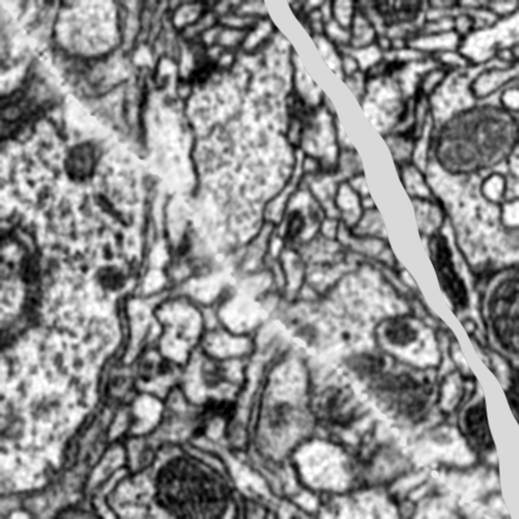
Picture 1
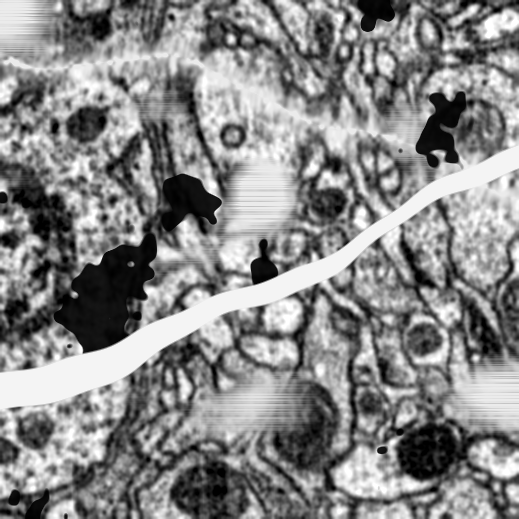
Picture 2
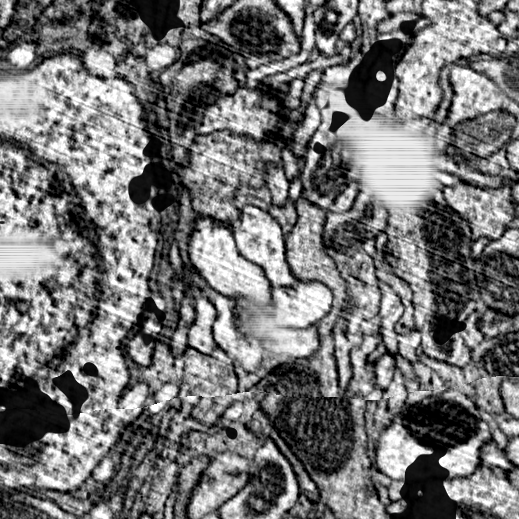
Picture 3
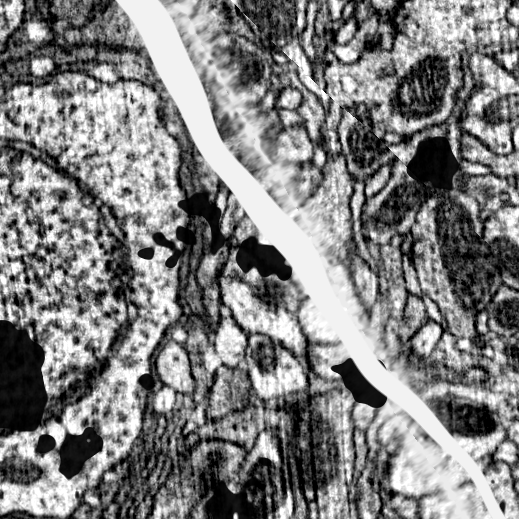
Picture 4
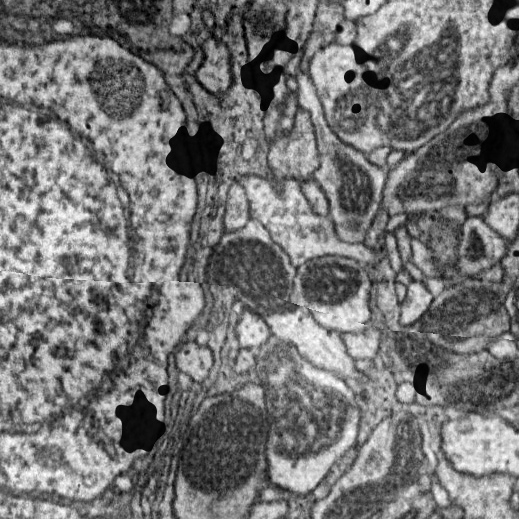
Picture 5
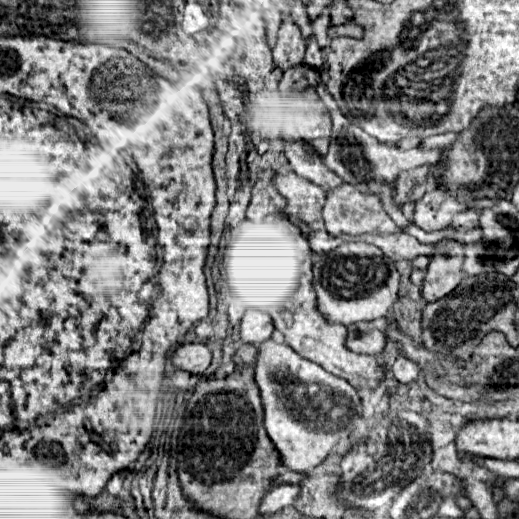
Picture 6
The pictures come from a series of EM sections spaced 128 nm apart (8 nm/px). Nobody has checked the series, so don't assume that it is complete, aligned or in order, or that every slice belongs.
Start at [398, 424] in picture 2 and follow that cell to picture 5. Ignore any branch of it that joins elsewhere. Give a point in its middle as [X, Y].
[419, 298]

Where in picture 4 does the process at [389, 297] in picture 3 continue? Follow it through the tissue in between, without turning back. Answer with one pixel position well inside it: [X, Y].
[411, 275]

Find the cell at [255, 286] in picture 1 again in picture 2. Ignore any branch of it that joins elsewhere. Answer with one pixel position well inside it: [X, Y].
[288, 244]

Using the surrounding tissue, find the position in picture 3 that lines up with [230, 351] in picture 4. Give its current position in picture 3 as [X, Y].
[213, 334]

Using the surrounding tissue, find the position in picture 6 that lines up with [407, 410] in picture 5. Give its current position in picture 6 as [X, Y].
[401, 403]

